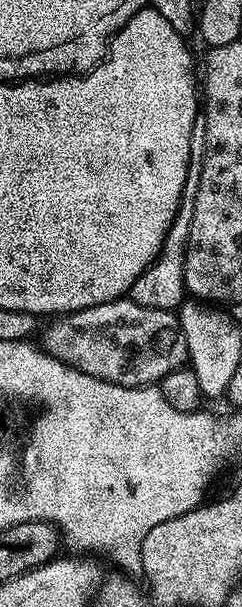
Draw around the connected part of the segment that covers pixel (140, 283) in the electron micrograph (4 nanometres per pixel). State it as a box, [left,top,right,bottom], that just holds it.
[130,122,207,312]

